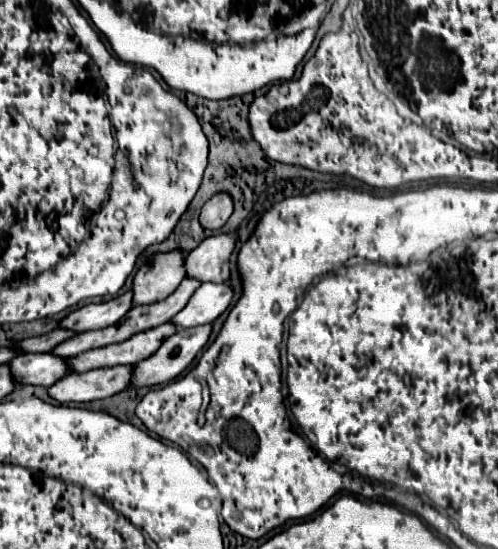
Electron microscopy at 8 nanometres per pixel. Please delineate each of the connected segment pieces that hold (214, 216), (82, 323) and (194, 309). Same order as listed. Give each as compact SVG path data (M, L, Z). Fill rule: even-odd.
M217 193L213 195L201 209L201 225L205 229L219 229L225 225L225 221L233 213L233 199L229 193Z
M127 291L115 299L109 299L103 303L91 303L69 313L61 321L61 327L73 329L77 333L103 329L103 327L119 323L119 319L123 319L131 307L133 307L133 291Z
M203 283L187 307L179 311L171 321L177 327L197 327L205 323L213 323L233 301L233 287L229 283Z

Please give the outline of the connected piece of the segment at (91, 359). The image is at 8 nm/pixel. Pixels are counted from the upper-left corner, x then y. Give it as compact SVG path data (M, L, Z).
M163 323L147 333L133 335L123 343L113 343L107 347L85 351L83 355L75 355L71 357L69 365L75 369L75 373L85 373L91 369L113 367L113 365L137 365L139 361L153 355L163 343L163 339L171 337L175 331L177 329L173 323Z

